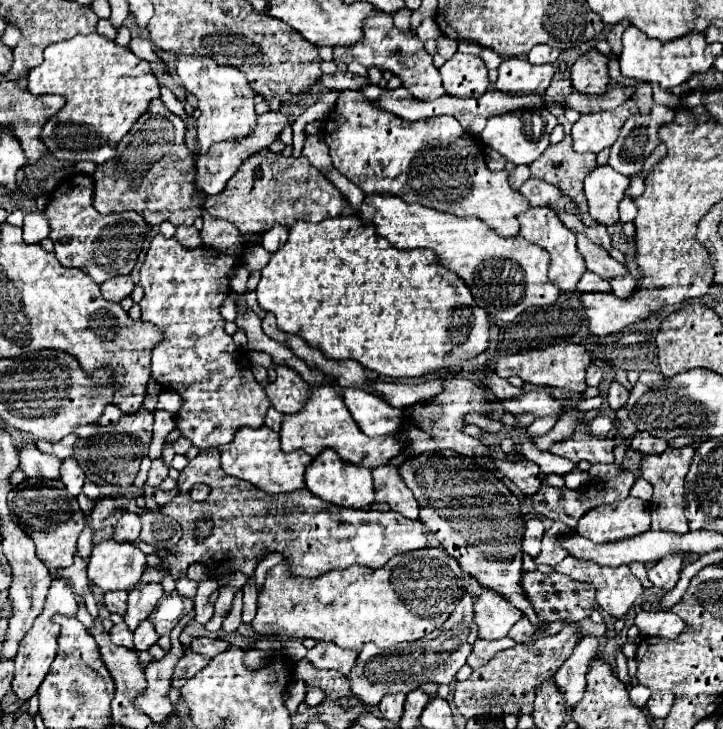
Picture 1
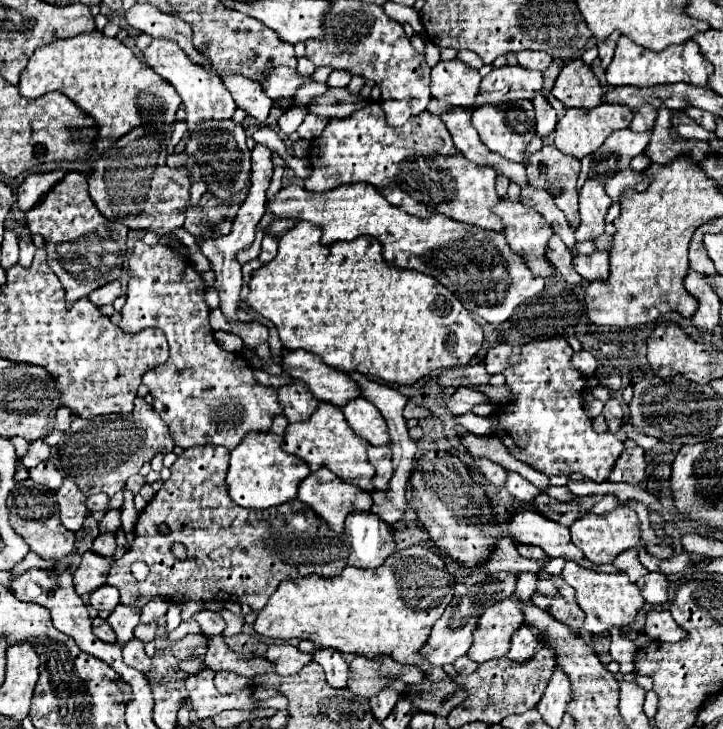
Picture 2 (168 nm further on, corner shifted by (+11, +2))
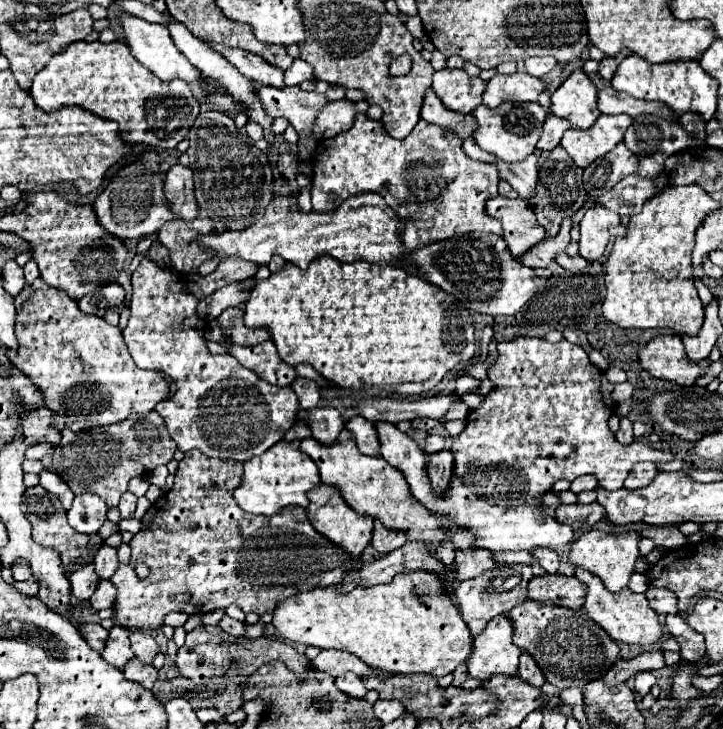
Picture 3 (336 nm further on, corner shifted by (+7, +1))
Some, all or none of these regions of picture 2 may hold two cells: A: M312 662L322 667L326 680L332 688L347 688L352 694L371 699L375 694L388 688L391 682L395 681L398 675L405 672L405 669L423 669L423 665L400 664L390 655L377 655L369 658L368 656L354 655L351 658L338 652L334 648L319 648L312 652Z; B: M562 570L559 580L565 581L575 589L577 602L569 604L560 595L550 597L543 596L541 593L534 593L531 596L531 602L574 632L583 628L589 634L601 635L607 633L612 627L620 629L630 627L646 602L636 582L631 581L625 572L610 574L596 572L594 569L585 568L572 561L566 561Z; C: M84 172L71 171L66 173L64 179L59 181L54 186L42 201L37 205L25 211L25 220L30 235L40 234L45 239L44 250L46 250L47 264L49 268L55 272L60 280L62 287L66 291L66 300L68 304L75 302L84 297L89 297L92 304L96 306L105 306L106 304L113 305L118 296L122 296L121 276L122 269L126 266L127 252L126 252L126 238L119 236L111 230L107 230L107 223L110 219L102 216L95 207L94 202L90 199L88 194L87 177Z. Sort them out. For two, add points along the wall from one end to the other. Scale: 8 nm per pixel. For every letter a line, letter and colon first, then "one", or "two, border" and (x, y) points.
A: two, border (349, 657), (347, 661), (346, 687)
B: two, border (575, 603), (582, 609), (582, 627)
C: two, border (118, 279), (113, 279), (96, 287), (87, 296)

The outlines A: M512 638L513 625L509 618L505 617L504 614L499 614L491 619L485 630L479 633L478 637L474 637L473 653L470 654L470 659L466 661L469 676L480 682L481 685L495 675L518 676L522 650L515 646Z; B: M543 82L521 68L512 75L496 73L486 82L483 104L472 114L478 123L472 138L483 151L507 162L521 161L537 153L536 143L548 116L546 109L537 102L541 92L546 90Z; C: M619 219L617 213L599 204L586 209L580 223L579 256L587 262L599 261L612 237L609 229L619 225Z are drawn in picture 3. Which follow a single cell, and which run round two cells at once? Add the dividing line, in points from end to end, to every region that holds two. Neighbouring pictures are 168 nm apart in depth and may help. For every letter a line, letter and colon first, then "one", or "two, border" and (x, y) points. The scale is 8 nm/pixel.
A: one
B: two, border (536, 102), (506, 101), (493, 108), (483, 104)
C: one

